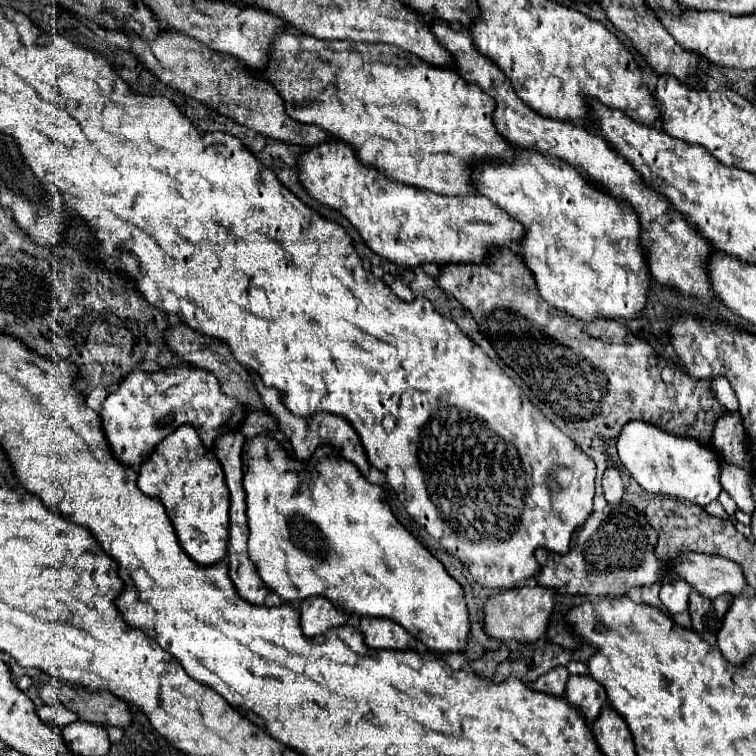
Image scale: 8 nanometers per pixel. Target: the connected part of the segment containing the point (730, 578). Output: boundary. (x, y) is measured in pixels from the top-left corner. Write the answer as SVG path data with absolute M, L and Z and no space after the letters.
M684 553L678 557L672 571L706 599L714 599L724 593L740 595L748 585L742 567L738 567L736 561L718 555Z

